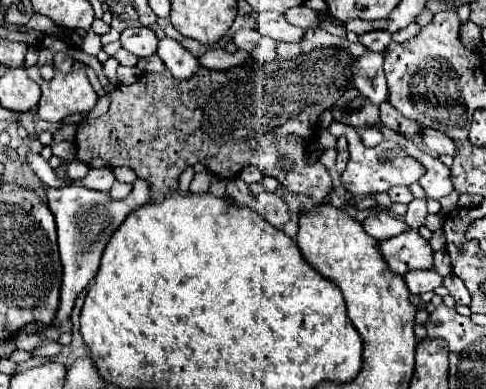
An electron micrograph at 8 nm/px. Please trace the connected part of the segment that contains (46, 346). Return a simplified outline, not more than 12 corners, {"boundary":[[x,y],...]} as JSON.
{"boundary":[[43,342],[31,354],[55,356],[61,352],[61,344]]}

